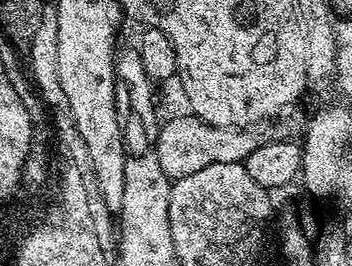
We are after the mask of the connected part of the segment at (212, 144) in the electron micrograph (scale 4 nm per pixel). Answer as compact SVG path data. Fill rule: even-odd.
M183 112L179 118L161 123L158 132L160 168L164 168L171 180L177 180L184 176L192 176L192 172L200 172L200 168L208 168L208 164L245 163L246 158L266 142L288 142L299 137L300 126L286 117L290 116L282 116L269 124L249 128L220 128L201 122L189 112Z

